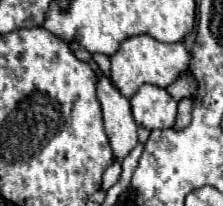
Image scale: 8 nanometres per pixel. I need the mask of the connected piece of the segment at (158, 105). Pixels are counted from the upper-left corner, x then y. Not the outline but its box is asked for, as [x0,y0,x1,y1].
[130,84,178,130]

